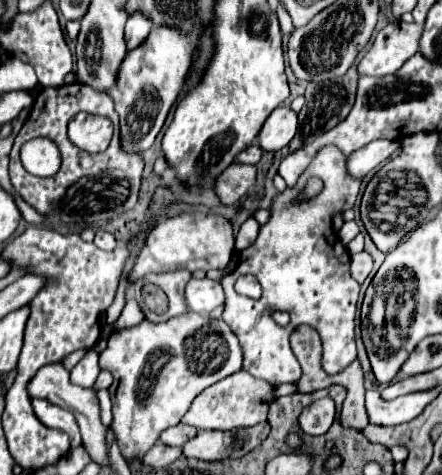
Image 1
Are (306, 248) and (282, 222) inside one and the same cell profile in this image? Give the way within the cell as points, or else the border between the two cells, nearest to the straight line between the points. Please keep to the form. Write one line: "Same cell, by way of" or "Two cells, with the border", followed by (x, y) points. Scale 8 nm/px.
Same cell, by way of (308, 247), (301, 242)

